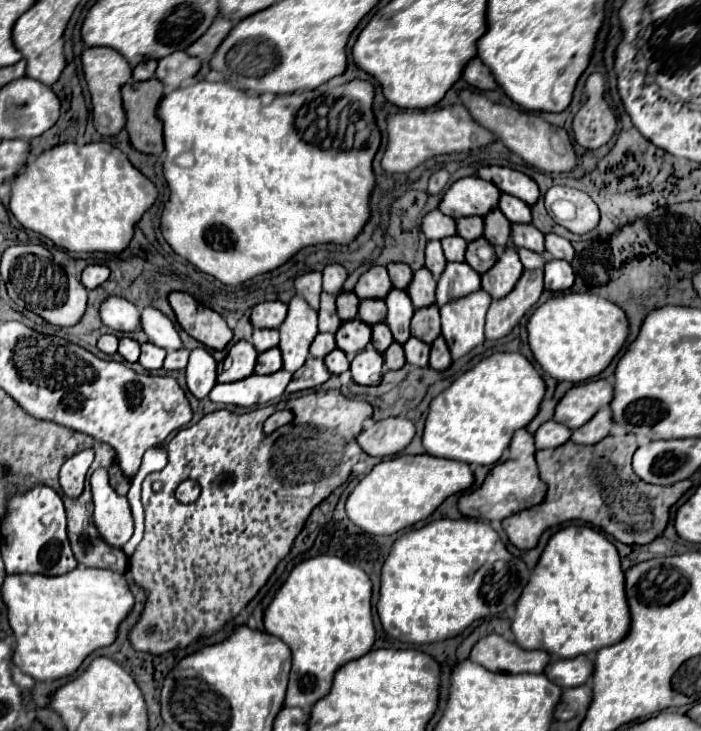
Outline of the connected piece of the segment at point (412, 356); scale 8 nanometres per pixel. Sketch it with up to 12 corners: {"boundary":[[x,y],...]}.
{"boundary":[[409,337],[403,345],[405,359],[413,365],[429,365],[431,345]]}

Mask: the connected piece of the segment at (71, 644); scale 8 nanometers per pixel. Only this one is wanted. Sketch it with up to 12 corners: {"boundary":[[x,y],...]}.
{"boundary":[[5,575],[13,663],[71,675],[115,639],[127,577]]}

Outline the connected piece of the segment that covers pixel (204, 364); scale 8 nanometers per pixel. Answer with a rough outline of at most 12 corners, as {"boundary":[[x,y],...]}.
{"boundary":[[205,347],[187,363],[189,391],[199,399],[215,385],[217,361]]}

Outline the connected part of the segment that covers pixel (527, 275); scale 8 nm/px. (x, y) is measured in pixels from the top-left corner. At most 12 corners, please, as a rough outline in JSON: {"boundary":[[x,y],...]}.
{"boundary":[[543,269],[523,271],[495,299],[485,337],[501,339],[543,293]]}

